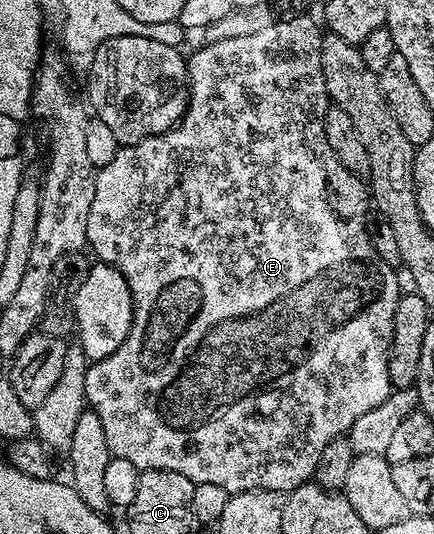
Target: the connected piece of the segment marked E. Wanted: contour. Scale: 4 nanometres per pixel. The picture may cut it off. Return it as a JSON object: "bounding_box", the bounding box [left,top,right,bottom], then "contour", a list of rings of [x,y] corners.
{"bounding_box":[85,16,401,494],"contour":[[[291,16],[291,17],[289,17],[289,18],[288,18],[288,20],[279,20],[279,21],[277,21],[277,22],[276,22],[276,24],[267,24],[267,25],[265,25],[265,26],[264,26],[264,28],[263,28],[263,25],[262,25],[262,26],[259,26],[259,27],[256,27],[256,29],[255,29],[255,31],[254,31],[254,32],[250,32],[250,33],[249,33],[249,34],[245,34],[245,35],[244,35],[244,36],[242,36],[242,37],[241,37],[241,38],[225,38],[225,39],[224,39],[224,40],[218,40],[218,41],[217,41],[217,42],[213,42],[213,43],[212,43],[212,44],[203,44],[203,45],[202,45],[202,46],[199,46],[199,49],[197,49],[197,50],[196,50],[196,52],[195,52],[195,53],[193,53],[193,54],[192,54],[192,56],[189,56],[189,63],[188,63],[188,66],[187,66],[187,74],[188,74],[188,77],[189,77],[189,103],[188,103],[188,106],[187,106],[187,111],[186,111],[186,112],[184,112],[184,113],[183,113],[183,118],[182,118],[182,120],[180,120],[180,121],[179,121],[179,123],[178,123],[178,124],[176,124],[176,125],[175,125],[175,127],[174,127],[174,128],[172,128],[172,129],[171,129],[171,131],[169,131],[169,132],[163,132],[163,133],[161,133],[161,135],[160,135],[160,136],[151,136],[151,137],[149,137],[149,139],[148,139],[148,140],[142,140],[142,141],[141,141],[141,142],[140,142],[140,143],[139,143],[139,144],[129,144],[129,145],[126,145],[126,146],[123,146],[123,147],[120,147],[120,149],[119,149],[119,151],[118,151],[118,152],[117,152],[117,154],[116,154],[116,157],[115,157],[115,158],[113,158],[113,162],[109,162],[109,164],[108,164],[108,165],[105,165],[105,167],[103,167],[103,168],[100,168],[100,169],[98,169],[98,171],[96,171],[96,173],[95,173],[95,189],[94,189],[94,190],[93,190],[93,206],[89,206],[89,218],[88,218],[88,219],[87,219],[87,242],[88,242],[88,245],[89,245],[89,248],[90,248],[90,251],[91,251],[91,252],[92,252],[92,253],[94,253],[94,252],[93,252],[93,251],[95,251],[95,252],[96,252],[96,254],[97,254],[97,255],[99,255],[99,256],[96,256],[96,257],[98,257],[98,259],[99,259],[99,260],[100,260],[100,261],[102,261],[102,263],[104,263],[104,264],[114,264],[114,265],[115,265],[115,267],[116,267],[116,268],[118,268],[118,269],[119,269],[119,272],[120,272],[120,273],[121,273],[121,274],[122,274],[122,275],[123,275],[123,277],[124,277],[124,278],[125,278],[125,282],[126,282],[126,283],[127,283],[127,285],[128,285],[128,286],[129,286],[129,290],[130,290],[130,291],[131,291],[131,304],[132,304],[132,305],[133,305],[133,306],[134,306],[134,308],[135,308],[135,309],[134,309],[134,310],[133,310],[133,318],[132,318],[132,319],[131,319],[131,329],[130,329],[130,330],[129,330],[129,334],[128,334],[128,335],[127,335],[127,341],[126,341],[126,342],[124,342],[124,344],[122,344],[122,346],[120,346],[120,348],[119,348],[119,349],[117,349],[117,351],[115,351],[115,352],[114,352],[114,353],[113,353],[113,354],[109,354],[109,358],[105,358],[105,359],[104,359],[104,360],[96,360],[96,361],[94,361],[94,363],[92,363],[92,364],[91,364],[91,365],[90,365],[90,367],[88,367],[88,369],[87,369],[87,373],[86,373],[86,374],[85,374],[85,400],[86,400],[86,403],[87,403],[87,404],[88,404],[88,405],[89,405],[89,408],[90,408],[90,411],[93,411],[93,412],[95,412],[95,414],[96,414],[96,416],[97,416],[97,418],[99,418],[99,419],[100,419],[100,420],[101,420],[101,426],[103,426],[103,427],[104,427],[104,428],[105,428],[105,442],[109,442],[109,450],[110,450],[110,451],[111,451],[111,455],[112,455],[112,456],[116,456],[116,457],[117,457],[117,458],[129,458],[129,462],[133,462],[133,466],[137,466],[137,467],[138,467],[138,468],[139,468],[139,469],[141,469],[141,470],[142,470],[142,469],[145,469],[145,468],[152,468],[152,469],[153,469],[153,470],[169,470],[169,471],[170,471],[170,472],[176,472],[176,473],[177,473],[177,474],[185,474],[185,478],[189,478],[189,479],[190,479],[190,480],[192,480],[192,482],[193,482],[193,483],[195,483],[195,484],[212,484],[212,485],[213,485],[213,486],[221,486],[221,487],[222,487],[222,488],[223,488],[223,489],[224,489],[224,490],[225,490],[225,491],[227,491],[227,492],[229,492],[229,493],[232,493],[232,494],[234,494],[234,493],[236,493],[236,492],[257,492],[257,491],[261,491],[261,492],[281,492],[281,493],[284,493],[284,494],[290,494],[290,493],[291,493],[291,492],[292,492],[292,490],[294,490],[294,489],[295,489],[295,488],[299,488],[299,487],[301,487],[301,486],[302,486],[302,484],[306,484],[306,483],[308,483],[308,481],[310,481],[310,480],[311,480],[311,479],[312,479],[312,477],[314,477],[314,474],[315,474],[315,471],[316,471],[316,470],[317,470],[317,458],[318,458],[318,457],[319,457],[319,455],[320,455],[320,454],[321,454],[321,450],[325,450],[325,446],[329,446],[329,442],[333,442],[333,441],[334,441],[334,440],[337,440],[337,439],[340,439],[340,437],[342,437],[342,436],[343,436],[343,435],[344,435],[344,434],[346,434],[346,432],[348,432],[348,430],[350,430],[350,429],[351,429],[351,427],[352,427],[352,426],[353,426],[353,422],[357,422],[357,418],[361,418],[361,414],[369,414],[369,410],[373,410],[373,409],[374,409],[374,408],[376,408],[376,407],[377,407],[377,406],[381,406],[381,402],[385,402],[385,398],[386,398],[386,397],[387,397],[387,396],[388,396],[388,394],[390,394],[390,392],[391,392],[391,391],[392,391],[392,390],[393,390],[393,389],[392,389],[392,387],[391,387],[391,379],[390,379],[390,378],[389,378],[389,366],[388,366],[388,365],[387,365],[387,356],[388,356],[388,354],[390,354],[390,352],[391,352],[391,339],[392,339],[392,338],[393,338],[393,314],[394,314],[394,313],[395,313],[395,311],[396,311],[396,310],[397,310],[397,302],[398,302],[398,301],[399,301],[399,298],[400,298],[400,295],[401,295],[401,293],[400,293],[400,290],[399,290],[399,287],[398,287],[398,286],[397,286],[397,278],[396,278],[396,277],[395,277],[395,273],[396,273],[396,269],[394,269],[394,268],[391,268],[391,267],[390,267],[390,266],[389,266],[389,265],[387,265],[387,264],[386,264],[386,262],[385,262],[385,261],[383,261],[383,259],[382,259],[382,258],[381,258],[381,257],[380,257],[380,256],[379,256],[379,255],[378,255],[378,254],[377,254],[377,250],[376,250],[376,249],[375,249],[375,245],[374,245],[374,243],[373,243],[373,236],[372,236],[372,233],[371,233],[371,232],[370,232],[370,231],[369,231],[369,224],[368,224],[368,228],[367,228],[367,224],[366,224],[366,220],[367,220],[367,204],[368,204],[368,208],[369,208],[369,188],[368,188],[368,185],[367,185],[367,184],[366,184],[366,183],[364,183],[364,181],[363,181],[363,184],[362,184],[362,182],[361,182],[361,181],[359,181],[359,180],[362,180],[362,179],[360,179],[360,177],[359,177],[359,176],[358,176],[358,175],[356,175],[356,173],[354,173],[354,172],[352,172],[352,171],[351,171],[351,169],[350,169],[350,167],[348,167],[348,165],[345,165],[345,164],[342,164],[342,163],[341,163],[341,162],[340,162],[340,161],[339,161],[339,159],[338,159],[338,158],[337,158],[337,154],[333,154],[333,146],[329,146],[329,138],[325,138],[325,130],[324,130],[324,129],[323,129],[323,117],[322,117],[322,115],[321,115],[321,110],[323,110],[323,109],[326,109],[326,108],[327,108],[327,107],[328,107],[328,104],[329,104],[329,97],[328,97],[328,95],[327,95],[327,91],[326,91],[326,90],[325,90],[325,78],[324,78],[324,77],[323,77],[323,71],[322,71],[322,70],[321,70],[321,52],[320,52],[320,50],[319,50],[319,41],[320,41],[320,39],[321,39],[321,31],[320,31],[320,32],[319,32],[319,28],[320,28],[320,25],[319,25],[319,24],[318,24],[318,23],[317,23],[317,20],[316,20],[316,24],[317,24],[317,25],[315,25],[315,20],[314,20],[314,18],[313,18],[313,17],[311,17],[311,16]]]}

